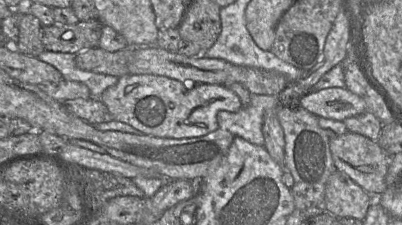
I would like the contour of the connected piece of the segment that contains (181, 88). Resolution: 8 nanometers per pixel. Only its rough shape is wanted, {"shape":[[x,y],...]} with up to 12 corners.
{"shape":[[121,76],[100,100],[113,120],[160,138],[219,129],[227,86]]}

